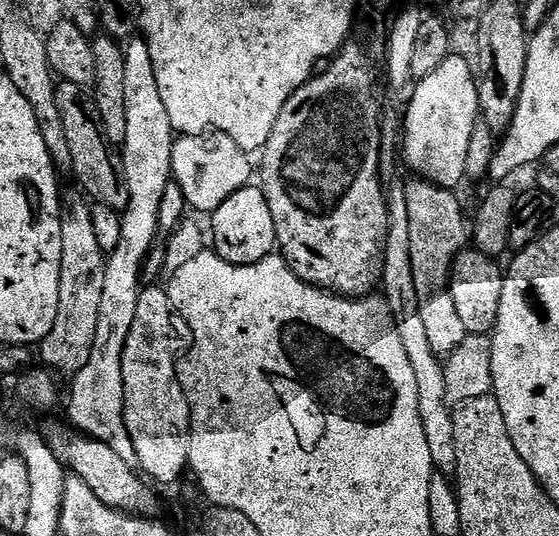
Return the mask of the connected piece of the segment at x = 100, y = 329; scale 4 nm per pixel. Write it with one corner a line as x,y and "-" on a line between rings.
142,38
132,39
126,45
123,57
125,58
125,142
121,146
123,152
121,179
127,189
127,207
121,216
121,243
107,259
105,286
101,289
101,314
97,317
97,338
93,338
93,354
89,354
89,362
85,362
82,370
76,372
70,381
71,401
67,404
67,412
71,415
69,424
75,432
93,440
110,442
115,446
128,443
127,428
123,425
121,358
125,354
129,330
133,327
133,318
137,315
141,281
144,279
143,266
151,250
156,247
155,236
160,235
158,210
167,190
173,184
171,151
176,142
169,122
169,113
165,110
165,102
161,102
161,90
157,90
157,76
153,74
153,60
149,58
147,41

